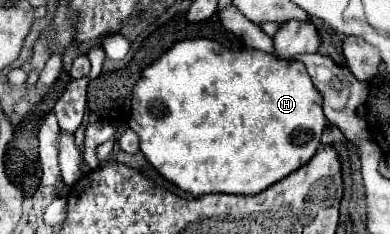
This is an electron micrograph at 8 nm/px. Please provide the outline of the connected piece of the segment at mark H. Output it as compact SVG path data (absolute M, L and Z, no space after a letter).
M195 38L195 40L181 40L181 44L175 44L165 52L165 56L159 56L151 66L147 66L135 84L133 90L133 108L131 108L131 120L129 128L135 130L139 136L139 148L147 162L171 184L181 188L183 192L189 192L193 196L205 196L205 194L259 194L267 190L271 184L279 182L281 178L289 176L303 164L311 160L311 156L317 152L321 146L321 132L325 128L327 120L323 116L321 108L321 94L313 86L305 66L297 60L281 60L275 58L263 50L242 47L237 50L223 48L215 40L207 38Z

